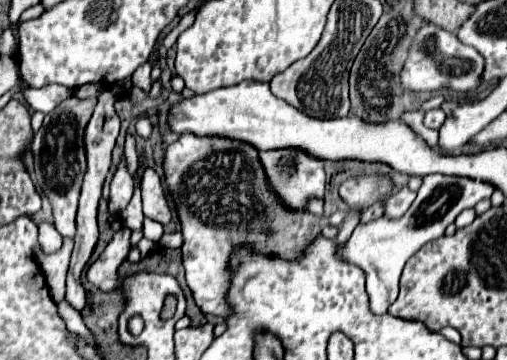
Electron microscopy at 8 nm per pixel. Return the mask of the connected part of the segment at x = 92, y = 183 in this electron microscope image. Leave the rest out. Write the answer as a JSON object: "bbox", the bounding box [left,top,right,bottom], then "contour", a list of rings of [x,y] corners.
{"bbox":[66,91,120,311],"contour":[[[106,91],[98,97],[98,105],[92,113],[92,119],[86,127],[86,133],[84,133],[84,147],[86,147],[86,159],[88,159],[88,169],[86,169],[86,175],[84,175],[84,183],[82,183],[82,193],[80,193],[80,203],[78,203],[78,217],[76,217],[76,225],[78,225],[78,231],[76,231],[76,241],[74,241],[74,249],[72,249],[72,259],[70,259],[70,267],[68,267],[68,277],[66,277],[66,287],[68,287],[68,293],[66,293],[66,301],[76,309],[80,311],[82,305],[86,305],[86,291],[82,289],[82,283],[80,283],[80,275],[92,255],[92,249],[98,241],[98,225],[96,225],[96,211],[98,211],[98,201],[100,201],[100,195],[102,195],[102,187],[104,187],[104,181],[106,181],[106,175],[110,171],[110,165],[112,165],[112,149],[114,149],[114,143],[116,143],[116,137],[118,137],[118,131],[120,131],[120,119],[114,111],[114,101],[116,97]]]}

